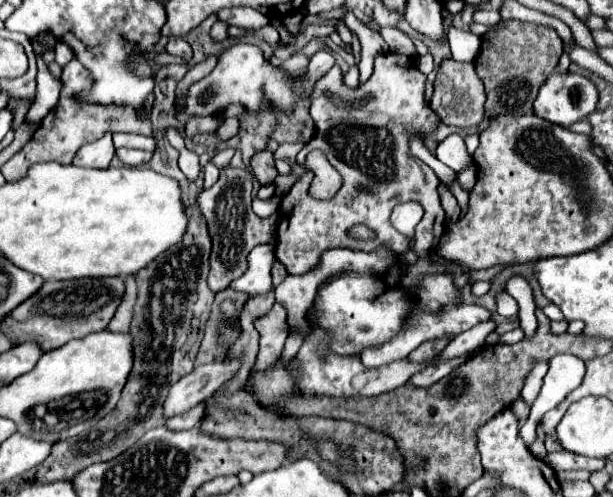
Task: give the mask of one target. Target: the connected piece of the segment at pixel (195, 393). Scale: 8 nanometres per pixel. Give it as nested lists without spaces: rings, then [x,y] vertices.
[[[232,361],[232,363],[210,363],[210,365],[196,367],[192,373],[178,379],[170,387],[168,397],[164,401],[164,417],[170,419],[174,415],[186,413],[192,407],[196,407],[198,403],[212,397],[212,393],[222,383],[226,383],[238,371],[238,367],[240,365],[236,361]]]

